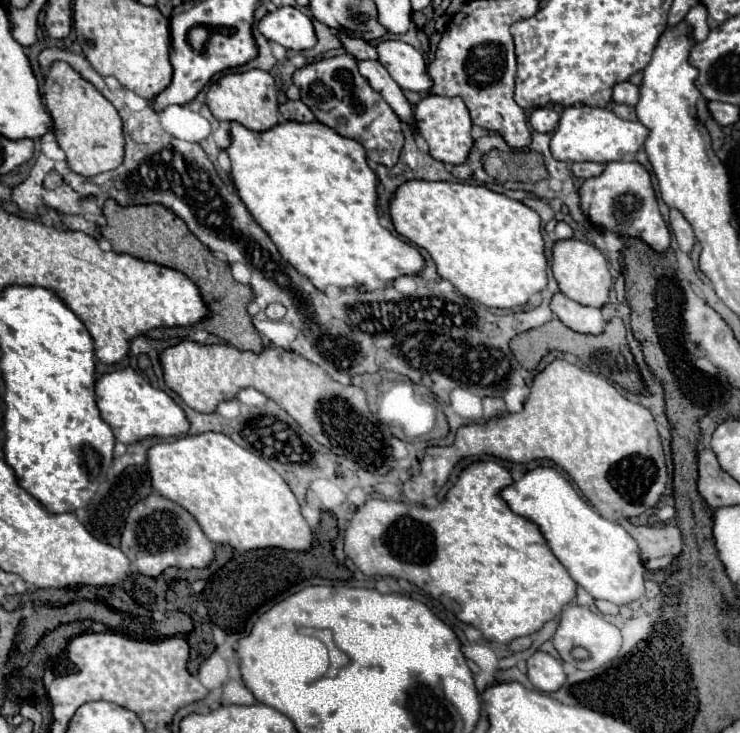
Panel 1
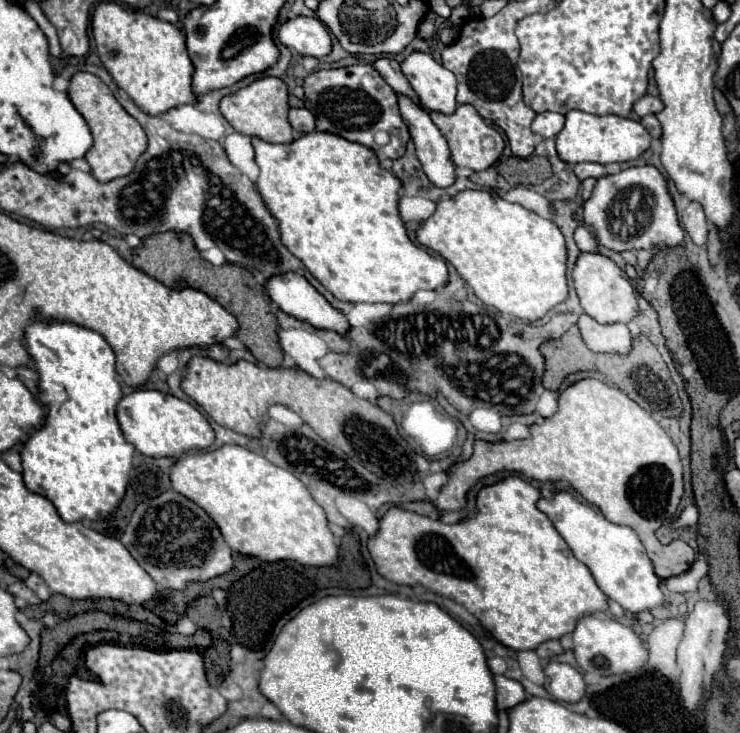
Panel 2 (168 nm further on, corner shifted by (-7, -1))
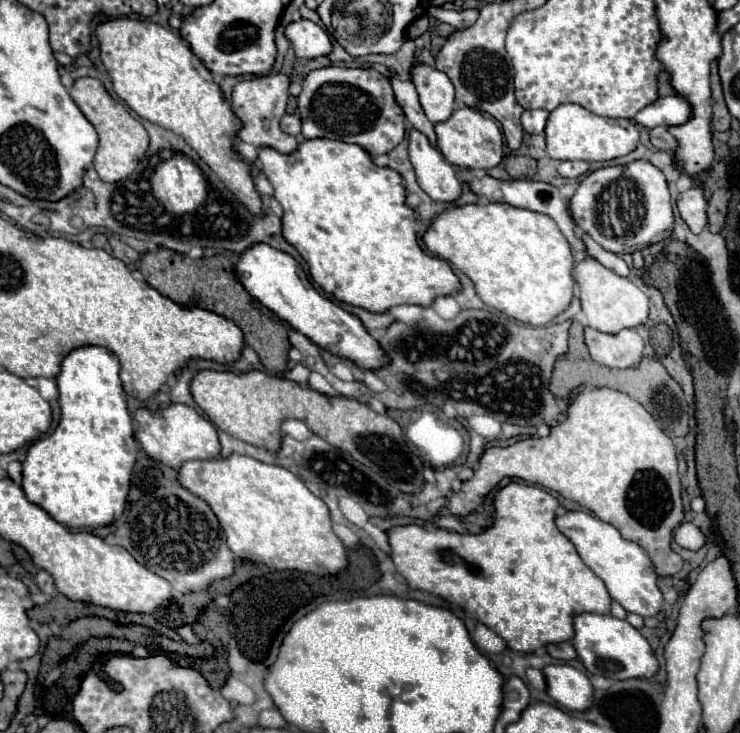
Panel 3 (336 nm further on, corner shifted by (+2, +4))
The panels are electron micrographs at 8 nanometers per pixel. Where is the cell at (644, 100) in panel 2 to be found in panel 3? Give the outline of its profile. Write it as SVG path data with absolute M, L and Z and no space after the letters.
M680 95L660 97L652 105L638 111L634 117L634 121L648 131L658 125L662 125L662 127L684 125L684 123L688 123L688 119L692 119L692 105L686 99L682 99Z

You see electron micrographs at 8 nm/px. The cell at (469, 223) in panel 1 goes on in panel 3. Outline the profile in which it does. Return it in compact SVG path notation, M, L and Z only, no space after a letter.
M506 203L450 207L434 219L432 227L424 233L424 243L434 255L446 259L462 273L466 273L472 279L478 297L488 307L506 313L516 321L534 327L548 325L554 317L566 311L570 301L574 299L576 281L572 269L576 265L576 257L570 243L548 215L528 209L518 209Z

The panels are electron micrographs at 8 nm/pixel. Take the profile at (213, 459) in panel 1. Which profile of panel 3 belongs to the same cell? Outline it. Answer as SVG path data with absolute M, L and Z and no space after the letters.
M234 453L228 459L188 461L178 471L178 481L212 507L228 537L228 547L234 551L238 559L264 563L268 567L276 567L278 571L294 569L308 571L314 575L336 575L338 571L348 567L346 547L332 531L330 511L326 503L320 497L316 497L316 493L306 487L292 471Z

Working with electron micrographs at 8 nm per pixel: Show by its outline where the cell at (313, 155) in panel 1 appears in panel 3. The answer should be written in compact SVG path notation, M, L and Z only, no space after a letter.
M306 139L304 143L298 145L298 149L290 155L278 153L276 149L270 147L262 147L258 153L258 159L262 161L264 167L264 175L268 177L268 181L274 187L274 197L282 203L284 207L284 217L282 217L282 233L284 239L294 245L298 249L298 253L302 255L302 259L308 263L310 267L310 275L316 281L318 287L322 287L326 293L334 295L338 301L354 305L354 307L362 307L366 311L372 313L384 313L394 305L420 305L420 307L430 307L434 303L434 299L442 297L442 295L456 295L460 291L460 279L458 275L450 269L450 265L434 255L428 255L420 249L418 239L416 239L416 211L412 207L406 205L406 191L402 187L402 177L398 171L388 169L388 167L378 167L372 163L370 155L360 147L360 145L348 145L342 141L332 141L332 139Z

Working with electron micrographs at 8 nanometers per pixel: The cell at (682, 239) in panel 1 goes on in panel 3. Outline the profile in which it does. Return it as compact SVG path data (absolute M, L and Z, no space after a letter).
M692 187L684 193L678 195L678 211L682 215L682 219L686 221L686 225L692 229L692 233L700 233L706 223L708 223L708 215L706 215L706 197L704 197L704 187Z

